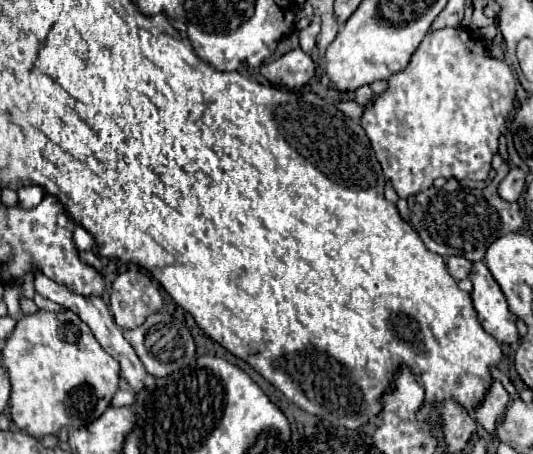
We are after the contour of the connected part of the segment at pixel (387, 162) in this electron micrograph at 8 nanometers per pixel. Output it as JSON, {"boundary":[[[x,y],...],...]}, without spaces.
{"boundary":[[[444,28],[444,30],[432,30],[424,36],[420,48],[414,52],[410,64],[400,70],[398,74],[390,76],[388,78],[388,84],[386,84],[386,90],[374,100],[374,104],[364,110],[362,114],[362,126],[364,126],[364,132],[366,136],[370,138],[370,144],[372,144],[372,150],[382,166],[382,172],[384,172],[384,178],[386,182],[392,184],[392,188],[396,190],[396,194],[400,198],[408,198],[412,194],[418,194],[420,190],[426,190],[432,186],[432,182],[436,178],[456,178],[456,180],[464,180],[464,178],[470,178],[470,180],[486,180],[488,178],[488,172],[490,172],[490,162],[492,162],[492,156],[498,154],[498,138],[504,134],[506,130],[506,118],[510,114],[510,110],[514,108],[514,100],[516,100],[516,76],[514,72],[508,68],[508,64],[504,60],[496,60],[488,54],[486,46],[482,44],[480,38],[474,38],[470,32],[462,30],[462,28]]]}

